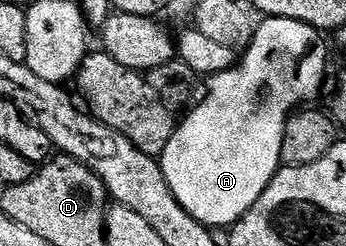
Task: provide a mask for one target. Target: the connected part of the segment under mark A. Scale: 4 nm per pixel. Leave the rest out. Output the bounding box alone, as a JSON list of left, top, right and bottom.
[161,17,328,228]

